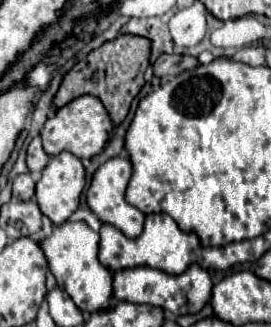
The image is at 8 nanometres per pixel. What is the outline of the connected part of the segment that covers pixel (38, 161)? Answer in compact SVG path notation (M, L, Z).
M36 136L32 142L30 142L30 146L28 146L28 156L26 156L26 164L28 164L28 170L30 172L42 172L44 168L46 168L46 164L48 164L48 154L44 152L44 148L42 148L42 140L40 140L40 136Z

